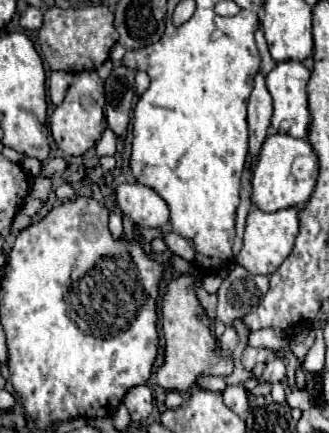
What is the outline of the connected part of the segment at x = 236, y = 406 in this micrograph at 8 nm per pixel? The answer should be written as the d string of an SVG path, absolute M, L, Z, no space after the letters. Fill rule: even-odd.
M237 385L237 387L227 387L227 389L223 391L223 399L225 399L225 405L227 405L231 411L235 411L237 415L245 413L247 407L249 407L249 403L247 403L247 393L245 393L245 389L243 389L241 385Z

